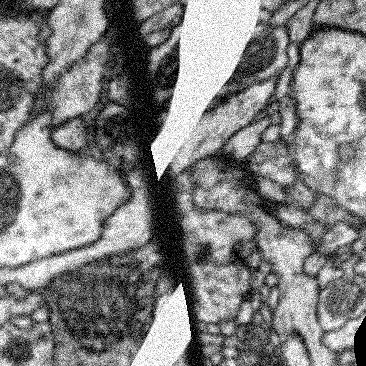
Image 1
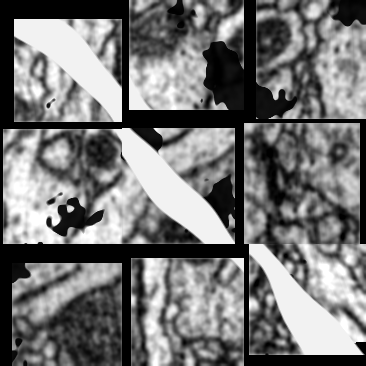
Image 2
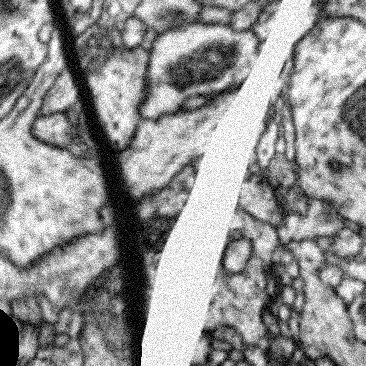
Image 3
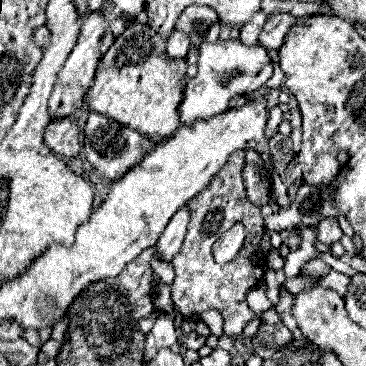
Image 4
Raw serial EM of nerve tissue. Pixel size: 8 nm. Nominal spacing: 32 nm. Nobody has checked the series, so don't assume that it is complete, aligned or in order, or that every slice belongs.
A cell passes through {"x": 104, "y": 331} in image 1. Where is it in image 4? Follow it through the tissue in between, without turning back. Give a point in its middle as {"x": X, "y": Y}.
{"x": 96, "y": 349}

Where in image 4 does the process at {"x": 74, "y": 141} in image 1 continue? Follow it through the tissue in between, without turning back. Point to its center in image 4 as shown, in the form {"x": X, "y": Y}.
{"x": 62, "y": 138}

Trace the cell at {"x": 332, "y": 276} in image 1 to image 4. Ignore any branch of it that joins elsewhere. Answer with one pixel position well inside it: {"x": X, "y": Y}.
{"x": 337, "y": 281}

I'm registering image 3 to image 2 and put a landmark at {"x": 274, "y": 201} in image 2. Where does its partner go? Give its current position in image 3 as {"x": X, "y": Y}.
{"x": 282, "y": 217}

